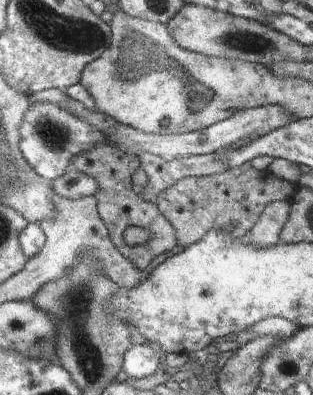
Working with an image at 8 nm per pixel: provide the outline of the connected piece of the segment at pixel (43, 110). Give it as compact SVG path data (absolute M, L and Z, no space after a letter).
M46 101L34 103L27 109L20 126L19 136L19 148L24 159L40 179L48 182L62 175L62 172L68 171L72 156L93 148L96 144L112 146L111 142L102 138L107 137L107 134Z

